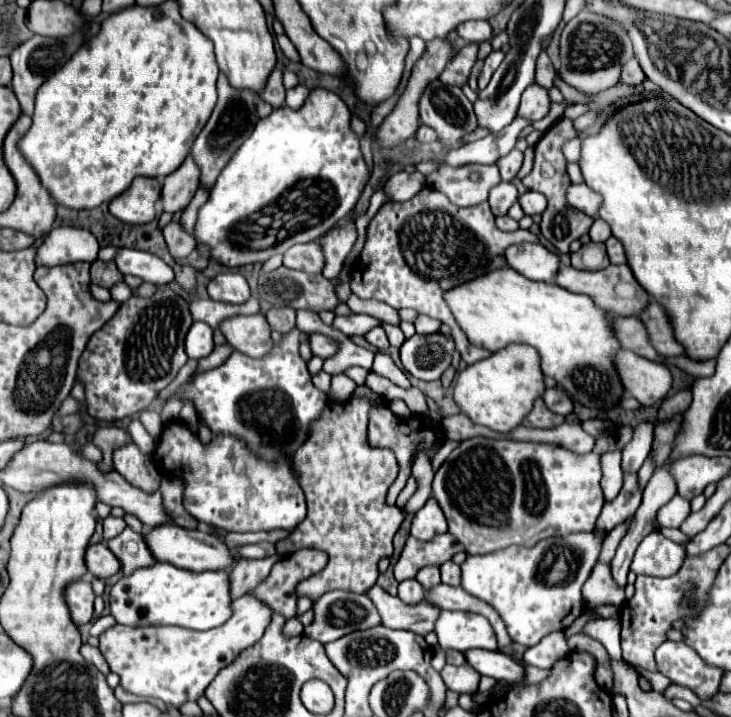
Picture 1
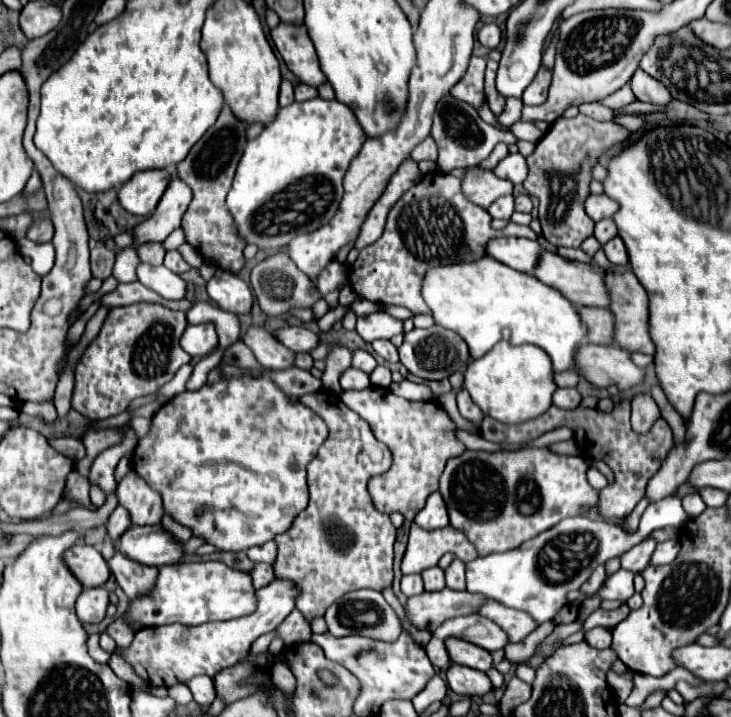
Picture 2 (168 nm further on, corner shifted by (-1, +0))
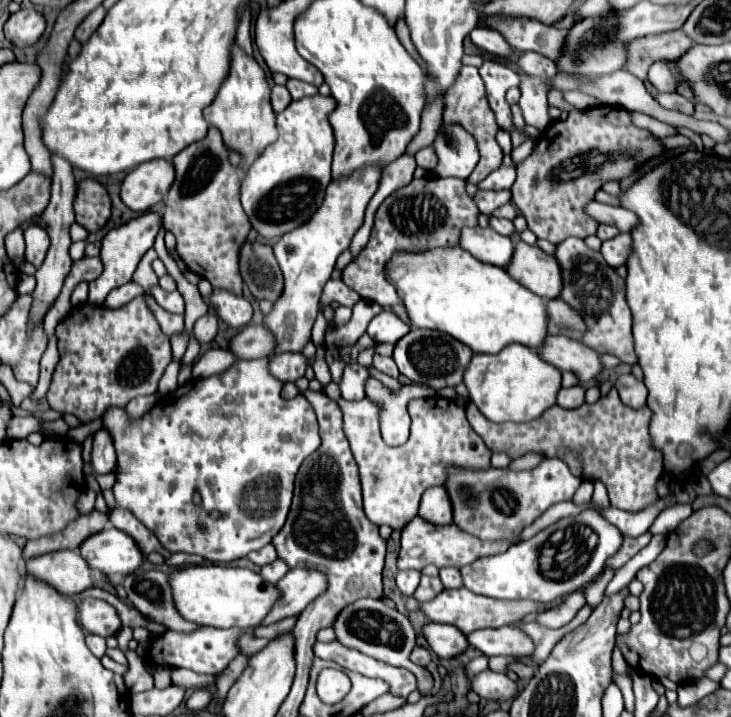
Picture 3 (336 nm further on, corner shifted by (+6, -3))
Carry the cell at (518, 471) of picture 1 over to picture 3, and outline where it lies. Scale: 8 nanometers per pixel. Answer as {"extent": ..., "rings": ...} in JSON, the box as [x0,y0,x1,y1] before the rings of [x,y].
{"extent":[444,457,582,545],"rings":[[[548,457],[538,467],[528,471],[514,471],[508,467],[488,467],[476,471],[448,465],[444,487],[452,503],[454,523],[462,531],[482,541],[512,541],[514,545],[520,541],[518,535],[524,527],[532,525],[548,507],[572,499],[580,483],[582,481],[572,475],[564,461],[558,457]]]}

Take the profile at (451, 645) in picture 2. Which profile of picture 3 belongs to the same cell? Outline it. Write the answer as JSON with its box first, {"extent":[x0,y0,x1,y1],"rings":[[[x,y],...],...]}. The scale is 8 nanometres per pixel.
{"extent":[422,623,468,659],"rings":[[[428,623],[422,631],[424,631],[424,637],[430,643],[432,651],[440,659],[454,659],[454,657],[462,655],[468,649],[466,635],[460,629],[452,627],[452,625]]]}

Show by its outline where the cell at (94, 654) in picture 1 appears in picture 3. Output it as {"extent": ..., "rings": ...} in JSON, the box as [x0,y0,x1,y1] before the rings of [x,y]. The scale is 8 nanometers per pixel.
{"extent":[86,633,106,657],"rings":[[[88,633],[88,635],[86,635],[86,645],[88,645],[88,649],[92,651],[92,655],[96,655],[96,657],[102,657],[104,651],[106,651],[106,643],[104,643],[104,639],[102,639],[100,635]]]}

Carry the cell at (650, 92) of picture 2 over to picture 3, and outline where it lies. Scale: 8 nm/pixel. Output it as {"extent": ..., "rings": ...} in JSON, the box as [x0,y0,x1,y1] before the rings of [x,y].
{"extent":[652,91,694,115],"rings":[[[658,91],[656,95],[652,95],[652,99],[656,103],[660,103],[664,109],[674,109],[674,111],[680,111],[680,113],[686,113],[686,115],[694,113],[694,103],[690,103],[688,99],[684,99],[678,93],[660,93]]]}

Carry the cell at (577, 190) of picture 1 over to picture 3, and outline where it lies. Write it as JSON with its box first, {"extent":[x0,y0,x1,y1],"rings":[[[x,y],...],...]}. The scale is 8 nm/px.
{"extent":[586,201,638,233],"rings":[[[592,201],[586,205],[586,215],[592,217],[598,223],[606,223],[606,225],[616,225],[622,233],[632,231],[632,227],[636,227],[638,219],[632,211],[624,209],[624,207],[612,207],[612,205],[604,205],[598,201]]]}

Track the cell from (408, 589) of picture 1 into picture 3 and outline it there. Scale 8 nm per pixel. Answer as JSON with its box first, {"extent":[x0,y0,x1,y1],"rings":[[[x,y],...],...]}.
{"extent":[396,571,420,595],"rings":[[[398,571],[396,575],[396,587],[404,595],[414,595],[418,583],[420,583],[420,571]]]}

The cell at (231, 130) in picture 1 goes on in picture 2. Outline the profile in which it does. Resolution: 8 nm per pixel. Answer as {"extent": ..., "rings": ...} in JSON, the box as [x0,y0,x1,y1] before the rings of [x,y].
{"extent":[175,106,247,274],"rings":[[[223,106],[215,126],[205,132],[205,136],[189,150],[187,158],[183,158],[183,162],[179,162],[175,168],[179,180],[187,182],[193,192],[193,200],[183,214],[181,224],[181,230],[185,232],[185,242],[191,244],[207,264],[223,268],[231,274],[239,274],[243,270],[243,248],[247,244],[243,244],[243,238],[239,236],[239,232],[235,232],[235,220],[231,220],[231,212],[227,212],[225,196],[231,188],[235,168],[245,150],[245,130],[247,124],[243,124],[239,118],[233,116],[227,106]]]}

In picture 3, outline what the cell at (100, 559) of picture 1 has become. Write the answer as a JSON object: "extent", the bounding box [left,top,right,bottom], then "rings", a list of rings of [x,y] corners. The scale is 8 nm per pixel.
{"extent":[26,551,92,597],"rings":[[[54,551],[26,563],[26,573],[52,583],[60,593],[76,597],[92,587],[92,569],[78,551]]]}

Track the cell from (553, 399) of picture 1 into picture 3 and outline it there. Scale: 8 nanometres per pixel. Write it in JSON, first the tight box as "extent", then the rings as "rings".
{"extent":[556,385,584,409],"rings":[[[574,385],[570,389],[560,389],[556,395],[556,405],[564,407],[564,409],[576,409],[584,403],[584,387]]]}

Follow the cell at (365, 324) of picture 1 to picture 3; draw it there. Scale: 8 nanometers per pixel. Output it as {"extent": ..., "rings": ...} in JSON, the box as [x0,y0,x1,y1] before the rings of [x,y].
{"extent":[366,311,410,343],"rings":[[[382,311],[380,315],[376,315],[376,317],[370,321],[366,333],[368,333],[372,339],[376,339],[378,343],[384,343],[384,341],[396,343],[396,341],[402,339],[408,331],[410,331],[408,325],[406,325],[398,315],[390,313],[390,311]]]}

